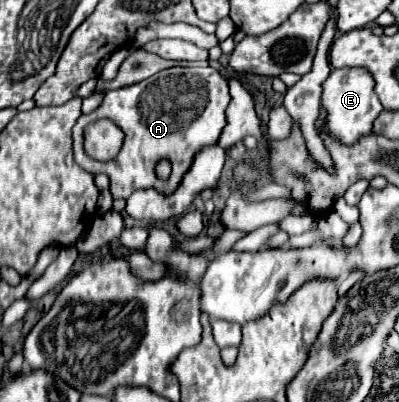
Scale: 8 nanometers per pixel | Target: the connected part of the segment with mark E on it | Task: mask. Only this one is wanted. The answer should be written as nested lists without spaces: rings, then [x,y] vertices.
[[[333,69],[323,83],[321,95],[321,107],[325,109],[323,131],[345,145],[353,145],[355,141],[359,141],[359,137],[369,135],[373,121],[383,111],[383,105],[379,103],[373,85],[375,81],[365,69]]]

